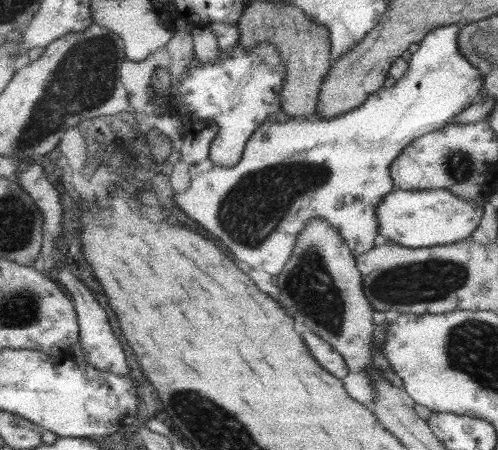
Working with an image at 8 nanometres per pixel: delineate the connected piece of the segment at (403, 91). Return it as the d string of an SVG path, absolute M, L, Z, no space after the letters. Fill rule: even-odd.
M459 25L441 26L431 30L411 54L409 72L403 72L392 87L371 94L359 108L330 119L288 120L278 123L265 121L246 142L243 160L233 167L217 166L210 159L213 122L209 119L193 121L183 126L182 162L188 165L190 186L185 192L175 193L176 205L193 220L213 232L223 244L251 268L279 276L294 253L295 243L306 224L315 217L326 218L342 234L355 256L369 252L380 234L377 207L382 198L397 188L391 176L395 158L414 138L441 129L466 106L481 99L479 86L482 78L457 47ZM347 196L353 196L347 205Z

